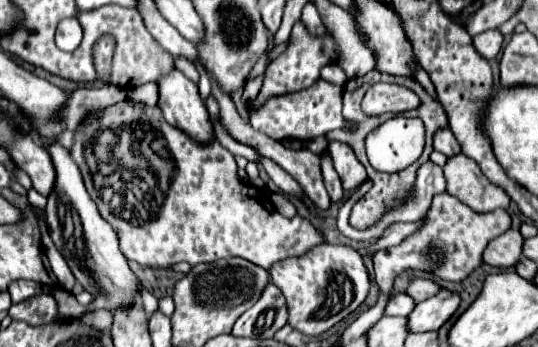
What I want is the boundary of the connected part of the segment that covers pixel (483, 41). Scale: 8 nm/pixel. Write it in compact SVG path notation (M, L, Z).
M486 30L486 32L478 34L478 36L474 36L474 48L482 58L492 60L500 52L502 40L504 38L502 38L502 34L498 30Z

